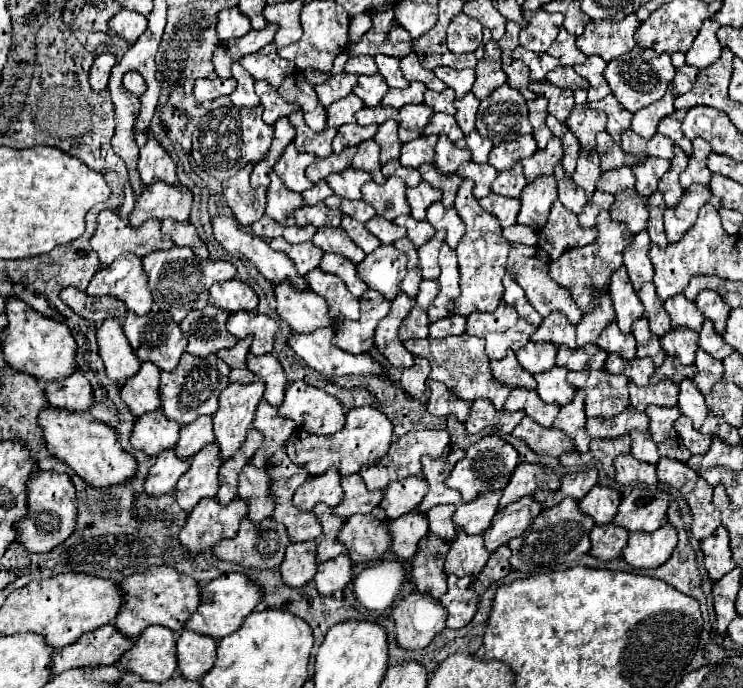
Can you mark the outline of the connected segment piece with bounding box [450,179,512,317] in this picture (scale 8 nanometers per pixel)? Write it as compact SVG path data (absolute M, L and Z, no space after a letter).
M464 179L460 183L454 207L456 207L458 215L462 217L462 221L466 223L466 233L456 247L462 293L460 293L460 297L456 297L452 301L450 315L468 317L474 311L494 311L500 305L502 295L504 295L502 277L506 271L506 261L508 261L508 253L510 253L512 245L502 237L500 223L496 223L496 219L492 219L492 215L488 215L488 211L484 211L478 205L478 201L474 199L472 179Z

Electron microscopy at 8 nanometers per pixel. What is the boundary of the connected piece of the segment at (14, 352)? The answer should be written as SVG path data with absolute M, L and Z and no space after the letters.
M10 297L6 301L6 317L8 325L6 337L2 341L2 353L6 363L14 371L28 373L44 381L64 379L72 371L76 371L76 341L64 323L36 313L32 307L28 307L28 303L20 301L18 297Z

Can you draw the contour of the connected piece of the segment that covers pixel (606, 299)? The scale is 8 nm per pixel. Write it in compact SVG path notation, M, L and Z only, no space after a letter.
M602 293L600 295L600 305L582 317L582 321L578 323L576 327L576 343L578 347L584 347L588 343L596 343L598 337L602 335L602 331L612 323L616 321L616 315L614 315L614 309L612 309L612 303L610 303L610 295L608 293Z

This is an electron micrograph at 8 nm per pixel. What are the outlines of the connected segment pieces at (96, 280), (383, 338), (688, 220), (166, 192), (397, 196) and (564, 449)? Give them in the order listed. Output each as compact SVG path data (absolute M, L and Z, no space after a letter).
M128 253L120 255L110 267L102 267L90 281L86 295L102 297L110 295L126 303L128 311L146 315L152 309L152 295L148 291L148 279L142 271L140 257Z
M398 293L396 299L392 301L392 309L388 315L380 321L380 325L376 327L374 333L374 345L378 349L378 353L394 367L398 369L406 369L414 365L414 355L408 353L404 349L404 345L398 341L398 327L402 323L402 319L408 315L408 311L412 309L414 299L408 299L408 295Z
M692 187L692 191L684 191L684 199L680 199L678 207L668 209L664 213L664 229L668 243L676 243L684 237L688 229L694 227L698 219L698 209L706 205L712 197L708 187Z
M154 183L152 187L146 187L136 201L134 211L130 213L130 225L140 227L146 219L174 219L174 221L186 221L192 205L192 193L184 185L166 185L166 183Z
M388 177L384 185L376 185L374 181L368 181L362 187L362 199L370 203L376 209L376 213L386 217L388 221L394 221L398 215L410 213L404 193L406 193L406 185L400 177Z
M528 417L522 419L522 423L512 431L512 435L522 439L536 455L542 457L548 455L558 459L562 453L574 453L572 439L568 439L562 431L556 431L552 427L540 427Z

